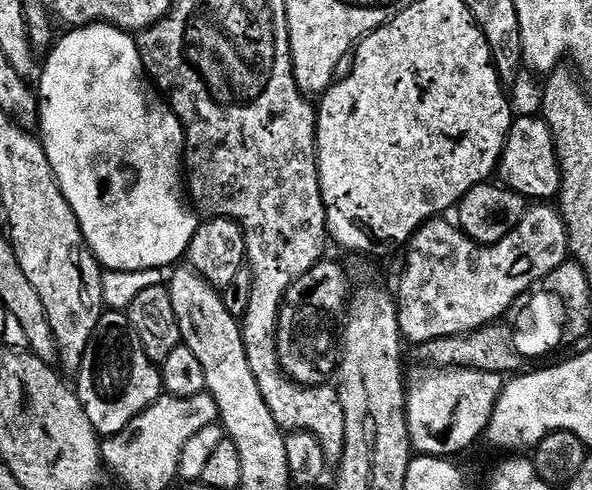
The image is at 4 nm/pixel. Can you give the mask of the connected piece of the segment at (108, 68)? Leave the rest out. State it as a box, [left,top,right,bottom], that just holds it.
[39,22,199,271]

